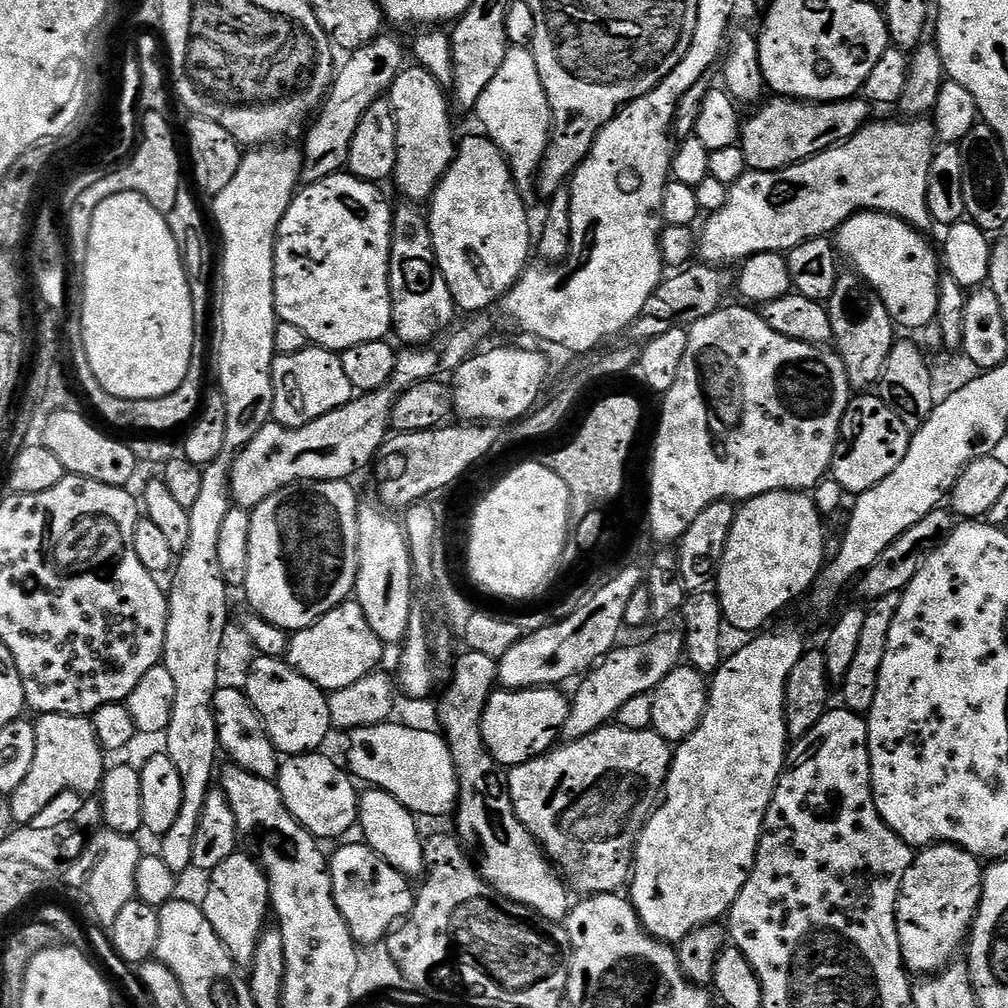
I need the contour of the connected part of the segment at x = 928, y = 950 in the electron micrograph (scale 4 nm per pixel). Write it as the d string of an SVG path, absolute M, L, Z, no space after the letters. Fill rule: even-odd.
M934 844L931 848L925 848L913 859L910 870L906 870L906 878L902 878L902 886L900 887L900 897L896 903L896 925L898 926L898 938L900 939L900 949L902 950L902 958L904 959L904 967L909 973L928 972L924 974L936 974L948 967L957 959L956 951L965 947L966 941L969 939L970 933L974 927L976 912L980 909L980 895L984 893L984 873L981 861L974 854L970 854L966 849L959 848L953 844Z

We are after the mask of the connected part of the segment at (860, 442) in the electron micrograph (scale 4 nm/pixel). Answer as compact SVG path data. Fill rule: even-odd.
M860 394L849 400L842 418L840 437L830 469L831 479L844 487L845 493L859 494L878 486L882 478L898 470L898 462L906 458L910 433L908 428L876 394Z

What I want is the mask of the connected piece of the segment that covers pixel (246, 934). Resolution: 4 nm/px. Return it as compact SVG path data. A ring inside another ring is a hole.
M237 854L226 858L210 874L212 880L204 892L202 907L214 934L226 946L232 959L241 966L251 965L254 950L260 941L261 932L265 931L264 919L270 916L270 897L268 895L268 878L264 869L248 854Z

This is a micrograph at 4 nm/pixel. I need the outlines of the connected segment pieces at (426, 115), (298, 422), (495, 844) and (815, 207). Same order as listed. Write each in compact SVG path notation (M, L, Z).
M408 66L396 73L392 87L386 93L398 134L394 181L405 201L431 201L440 179L456 159L458 144L455 139L452 141L452 120L448 117L448 100L444 92L445 85L437 82L434 74L419 66Z
M309 346L298 354L277 355L272 362L272 381L274 382L274 406L272 420L284 428L301 428L346 406L354 398L354 389L350 378L346 378L346 370L342 370L339 355L329 348Z
M465 651L465 656L460 661L455 661L456 669L452 672L452 681L440 700L440 725L439 731L450 746L450 754L454 758L456 773L460 779L460 799L456 805L454 821L456 820L455 835L462 838L463 843L474 853L475 863L484 881L495 892L505 896L507 900L518 902L530 910L534 910L537 916L557 922L567 921L570 911L569 889L562 879L559 871L550 863L532 835L522 826L518 814L512 805L512 799L508 793L506 772L496 759L490 754L486 742L482 738L482 714L488 705L488 699L498 684L498 660L487 654L474 651Z
M903 119L896 120L880 120L869 122L864 125L864 129L858 134L854 134L854 138L850 138L845 144L838 148L831 148L822 154L818 154L809 160L803 160L801 164L795 164L789 168L783 168L777 172L754 172L747 171L742 174L742 178L738 178L738 182L734 182L728 189L728 197L726 198L726 206L722 210L711 213L707 217L708 220L701 230L700 236L698 232L698 256L703 263L715 266L732 266L732 263L743 262L750 256L757 256L763 252L778 252L787 254L791 248L798 246L807 240L813 240L819 236L828 236L835 233L850 217L858 212L885 212L888 216L896 216L899 220L905 220L911 228L917 230L925 230L924 228L933 227L934 221L930 210L928 209L928 183L930 182L930 166L932 158L936 155L938 141L936 138L935 127L927 119Z

